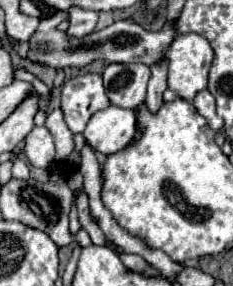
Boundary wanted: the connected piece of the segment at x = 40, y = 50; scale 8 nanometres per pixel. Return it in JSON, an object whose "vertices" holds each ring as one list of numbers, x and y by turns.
{"vertices":[[51,17,41,19,37,31,29,37,29,51,27,51,25,61,35,63,35,65,53,67,53,69,85,67,85,65,89,65,89,63,93,63,93,61,105,61,105,63,145,63,145,65,153,65,153,63,157,63,157,61,163,57,167,45,171,45,171,41,173,41,173,37,175,37,173,23,169,23,169,21,167,21,167,25,165,25,161,31,151,33,151,31,145,31,145,29,143,29,141,25,137,25,135,21,125,19,125,21,115,21,113,25,101,29,101,31,93,31,93,33,89,33,89,35,85,35,85,37,79,39,79,37,69,37,65,31,59,31,59,29,55,27,55,23,49,23,47,19,51,19]]}

